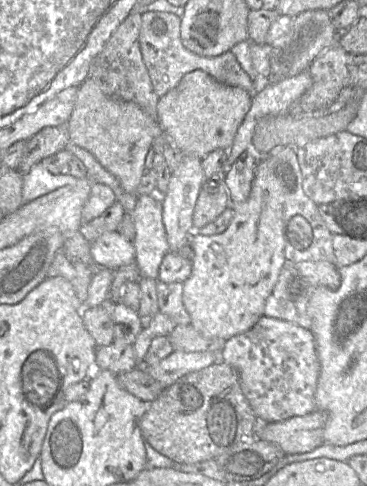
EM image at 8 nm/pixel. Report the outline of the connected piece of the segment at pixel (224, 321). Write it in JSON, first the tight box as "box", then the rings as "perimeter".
{"box":[182,156,287,341],"perimeter":[[[259,156],[249,198],[234,209],[228,228],[211,236],[192,231],[189,242],[194,257],[191,275],[182,283],[182,299],[191,325],[206,338],[226,341],[249,330],[264,316],[266,300],[287,264],[282,193],[270,157]]]}

